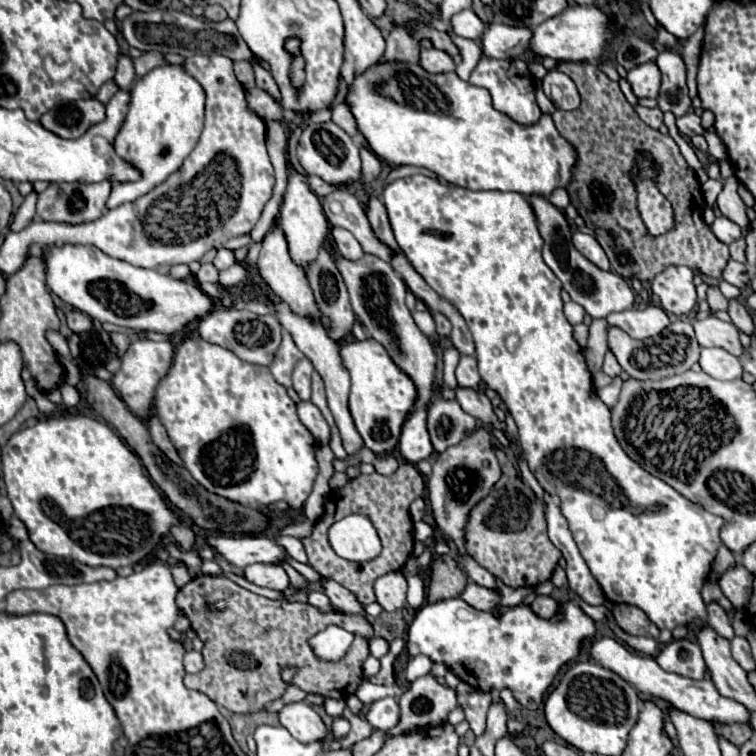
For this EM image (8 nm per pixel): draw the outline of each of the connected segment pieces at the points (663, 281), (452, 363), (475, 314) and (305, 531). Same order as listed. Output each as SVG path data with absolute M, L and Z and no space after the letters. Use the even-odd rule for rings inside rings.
M682 265L670 266L650 283L652 292L660 298L661 307L672 316L688 314L696 304L696 286L694 286L694 272Z
M450 346L450 348L444 350L444 356L442 356L442 382L444 382L446 388L456 388L458 386L456 376L454 376L458 358L460 358L460 352L458 352L456 346Z
M414 174L408 178L400 178L396 182L392 182L390 186L386 186L382 200L386 204L388 210L388 218L396 236L398 246L402 248L402 252L406 254L406 258L410 260L410 264L416 268L416 272L446 300L450 300L460 314L464 316L468 330L474 338L476 344L476 358L478 358L478 368L480 368L480 376L486 382L488 388L492 388L502 402L506 404L506 410L510 412L510 416L514 418L516 426L518 426L518 440L520 446L524 448L524 454L528 456L528 466L532 470L532 474L536 476L536 480L540 482L542 488L548 488L548 492L556 492L556 498L560 500L560 510L564 512L564 518L568 520L570 532L574 542L580 548L580 554L584 556L584 562L588 564L592 576L596 578L596 582L600 584L602 592L606 594L606 600L612 604L632 604L636 608L640 608L658 628L668 628L674 630L680 624L688 624L694 618L702 618L706 620L706 604L702 602L702 588L710 576L712 570L712 562L718 554L718 548L722 544L720 540L720 528L724 526L724 518L710 514L708 510L704 510L702 506L690 502L688 498L684 498L680 492L676 492L672 486L668 486L666 482L662 482L660 478L654 478L652 474L648 474L644 468L640 468L634 460L628 458L628 454L620 448L614 430L612 430L612 412L610 408L594 394L594 382L592 382L592 374L586 366L586 358L582 354L582 348L578 346L578 342L572 338L572 326L568 324L568 320L564 318L562 312L562 298L560 298L560 280L554 276L554 272L548 268L548 264L542 258L542 246L544 240L538 232L538 224L536 224L536 214L532 212L532 204L526 196L518 194L518 192L498 192L498 190L490 190L490 192L474 192L468 188L460 188L460 186L452 186L452 184L444 184L438 182L430 176L424 174ZM504 334L518 334L520 336L520 348L516 356L510 356L504 348Z
M305 520L300 523L293 523L284 527L280 534L283 536L292 536L298 539L309 536L312 532L313 524L312 522Z

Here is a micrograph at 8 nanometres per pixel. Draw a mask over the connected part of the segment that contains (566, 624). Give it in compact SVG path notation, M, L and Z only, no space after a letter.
M460 598L440 600L434 604L426 604L418 610L414 622L408 628L406 652L408 652L408 656L426 654L434 662L446 662L454 674L458 674L466 684L470 684L478 690L510 688L514 692L516 700L524 708L534 710L542 702L542 696L548 690L548 686L552 684L558 670L566 662L570 662L578 656L582 640L594 636L594 622L586 614L582 614L582 610L576 604L566 602L566 604L562 604L562 608L566 610L566 620L558 622L558 616L554 616L552 620L536 618L534 612L530 610L530 606L516 606L514 610L508 610L508 612L496 616L496 612L480 612L480 610L468 606Z

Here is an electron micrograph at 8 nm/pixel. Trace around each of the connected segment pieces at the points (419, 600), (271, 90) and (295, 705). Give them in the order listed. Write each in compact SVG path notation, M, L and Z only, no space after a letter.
M418 570L416 574L408 576L408 592L407 603L412 606L413 609L418 609L423 605L425 600L425 587L424 587L424 572Z
M256 64L254 74L256 74L256 84L258 84L258 88L266 90L266 92L268 92L268 94L272 94L276 100L280 100L280 92L278 92L276 82L272 80L272 74L270 74L268 70L264 70L260 64Z
M306 700L284 704L278 712L278 722L300 742L314 742L328 734L322 718Z

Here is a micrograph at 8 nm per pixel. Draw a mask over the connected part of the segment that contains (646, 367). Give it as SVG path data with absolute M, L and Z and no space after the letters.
M672 322L662 334L648 340L634 340L620 328L608 330L608 348L616 356L622 370L634 380L664 380L668 376L688 372L700 360L700 344L696 340L694 328L688 322Z

